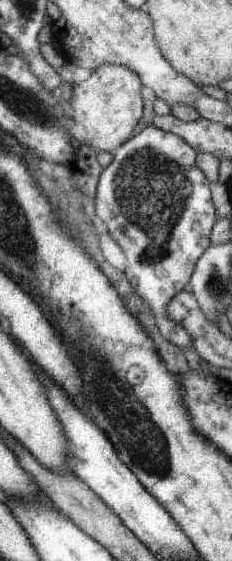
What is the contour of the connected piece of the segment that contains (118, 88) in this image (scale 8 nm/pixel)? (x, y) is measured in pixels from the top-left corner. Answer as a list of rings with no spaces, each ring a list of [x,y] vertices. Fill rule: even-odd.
[[[113,63],[97,67],[88,79],[73,85],[71,116],[84,127],[88,146],[113,153],[131,137],[143,113],[143,99],[139,93],[142,88],[137,73]]]

